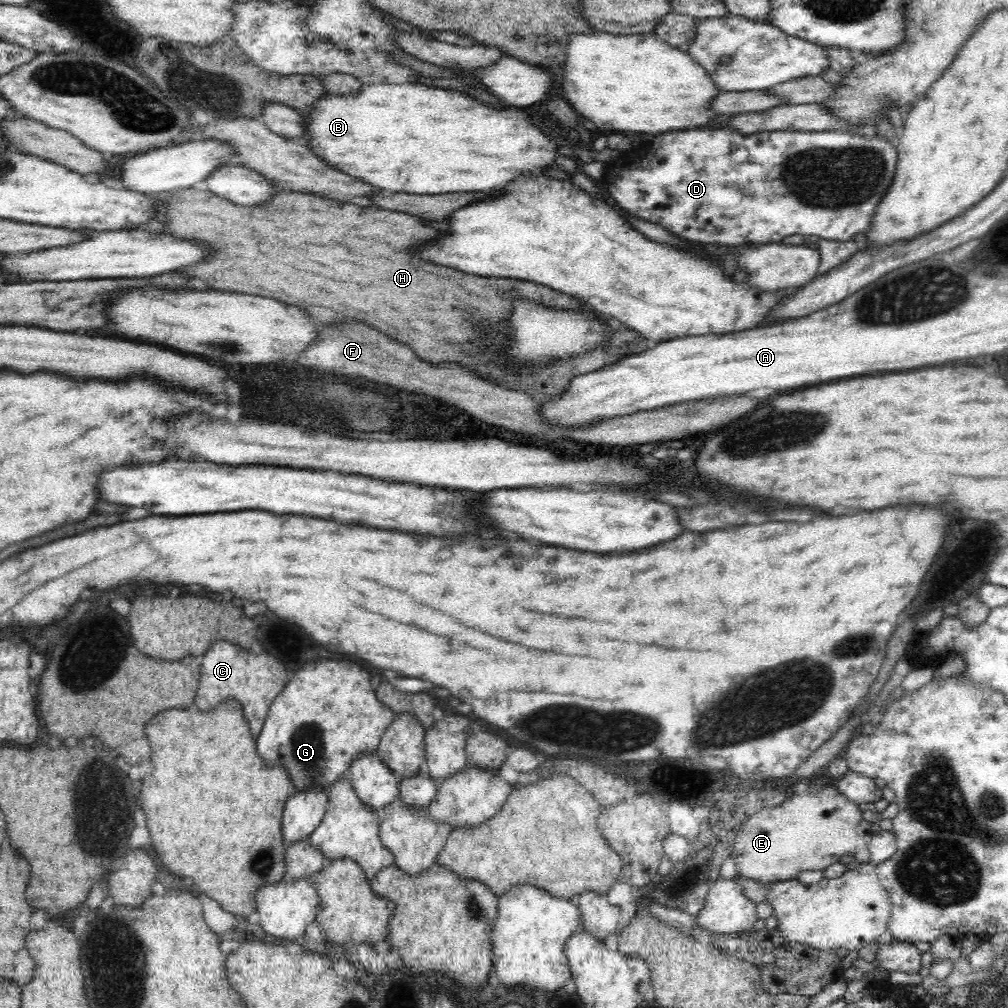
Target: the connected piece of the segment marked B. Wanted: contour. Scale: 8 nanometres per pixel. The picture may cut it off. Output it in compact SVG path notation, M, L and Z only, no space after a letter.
M438 83L422 84L361 84L360 90L356 94L348 94L348 96L336 96L328 92L324 92L308 110L300 112L302 117L302 127L304 127L305 136L302 139L309 149L314 151L314 155L324 162L330 164L338 164L338 166L330 166L342 168L342 172L350 172L350 176L362 176L362 180L370 180L370 184L374 184L374 188L382 188L382 190L390 190L390 192L408 192L408 194L446 194L446 192L482 192L482 190L494 190L504 186L506 182L514 180L520 174L540 174L542 168L552 166L554 164L554 156L558 154L556 144L536 128L532 126L528 114L520 112L520 110L494 110L482 102L470 100L468 96L460 94L460 90L440 90Z

